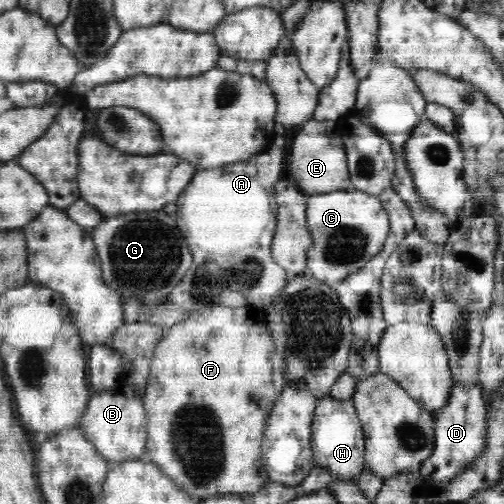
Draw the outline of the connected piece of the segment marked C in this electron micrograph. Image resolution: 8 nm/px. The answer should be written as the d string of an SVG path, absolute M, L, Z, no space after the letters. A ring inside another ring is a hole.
M354 188L308 197L306 220L312 237L306 254L307 272L330 287L364 268L372 256L382 252L390 232L388 212L380 199Z

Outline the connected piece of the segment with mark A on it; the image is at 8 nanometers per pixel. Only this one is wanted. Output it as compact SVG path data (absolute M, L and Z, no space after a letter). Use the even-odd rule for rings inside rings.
M280 136L276 138L276 144L271 143L264 152L253 155L240 164L226 164L226 166L202 170L194 176L194 180L189 181L184 192L175 201L177 212L174 220L177 221L177 227L193 254L192 266L177 284L175 291L168 294L166 302L158 304L156 308L152 308L152 305L140 304L135 297L122 296L125 323L148 321L167 331L173 325L187 320L191 313L204 307L211 307L213 304L231 308L254 307L261 311L277 304L281 289L288 284L286 271L271 255L271 244L278 224L278 203L274 198L275 184L280 180L284 170L285 148L286 136L284 140Z

